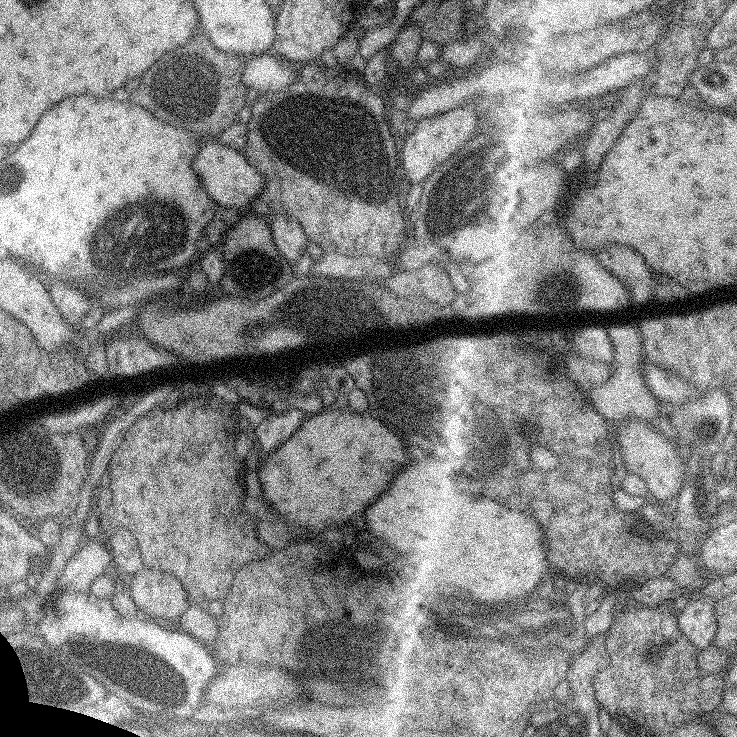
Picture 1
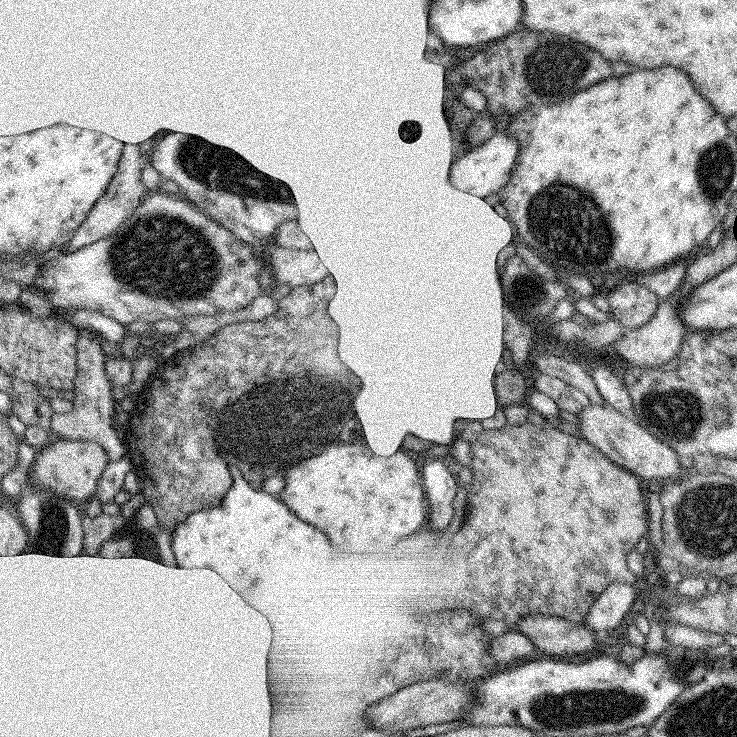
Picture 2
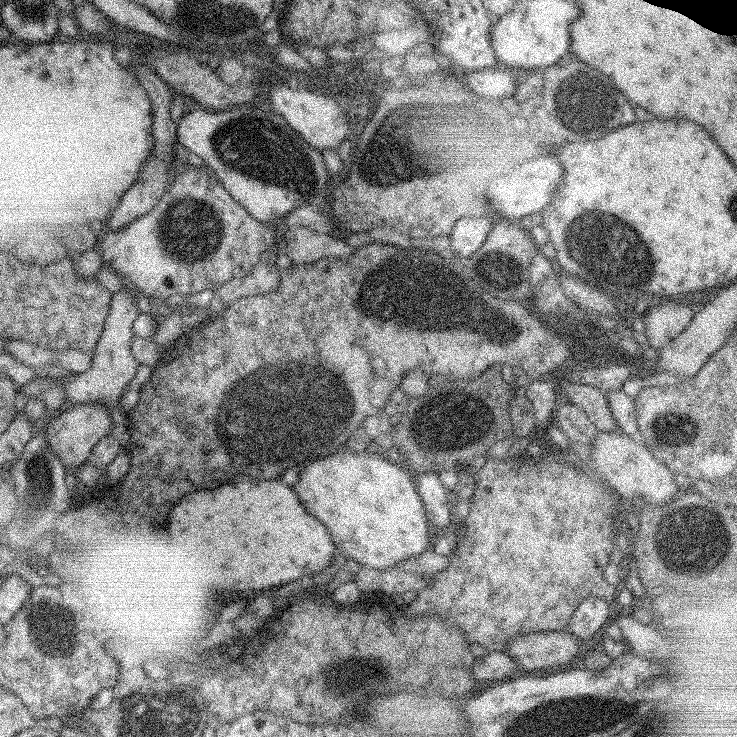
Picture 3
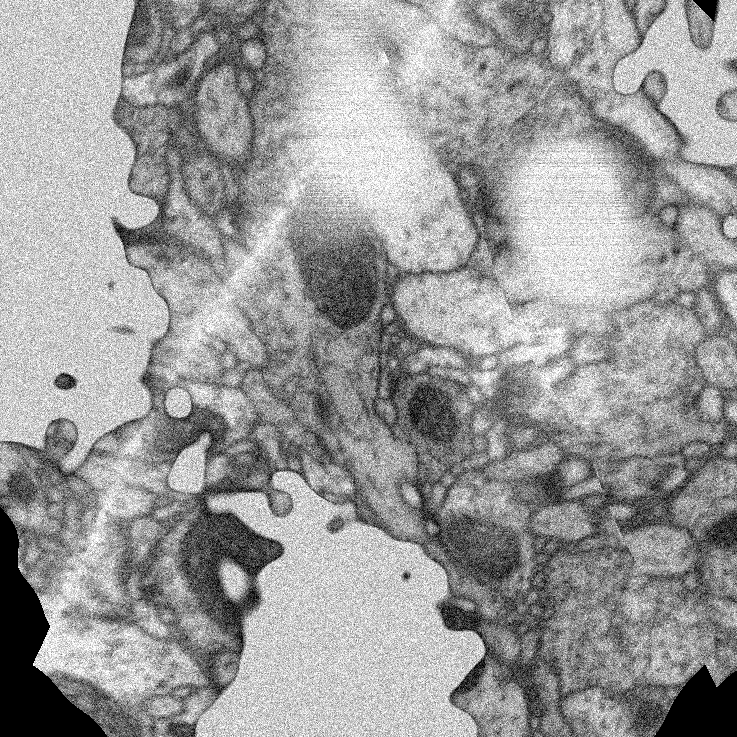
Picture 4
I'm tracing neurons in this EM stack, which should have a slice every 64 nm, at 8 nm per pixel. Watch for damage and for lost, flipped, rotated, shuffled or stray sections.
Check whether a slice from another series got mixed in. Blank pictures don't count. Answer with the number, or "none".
none

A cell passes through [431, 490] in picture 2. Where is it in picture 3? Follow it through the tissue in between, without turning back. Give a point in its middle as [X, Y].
[436, 497]

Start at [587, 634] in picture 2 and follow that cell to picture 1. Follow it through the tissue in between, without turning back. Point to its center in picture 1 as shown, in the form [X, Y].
[157, 595]

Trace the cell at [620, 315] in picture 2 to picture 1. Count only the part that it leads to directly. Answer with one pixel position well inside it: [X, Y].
[72, 305]

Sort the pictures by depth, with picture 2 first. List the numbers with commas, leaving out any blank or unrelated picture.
2, 3, 1, 4

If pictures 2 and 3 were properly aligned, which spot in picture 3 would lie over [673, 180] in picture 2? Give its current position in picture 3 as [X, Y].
[700, 216]

